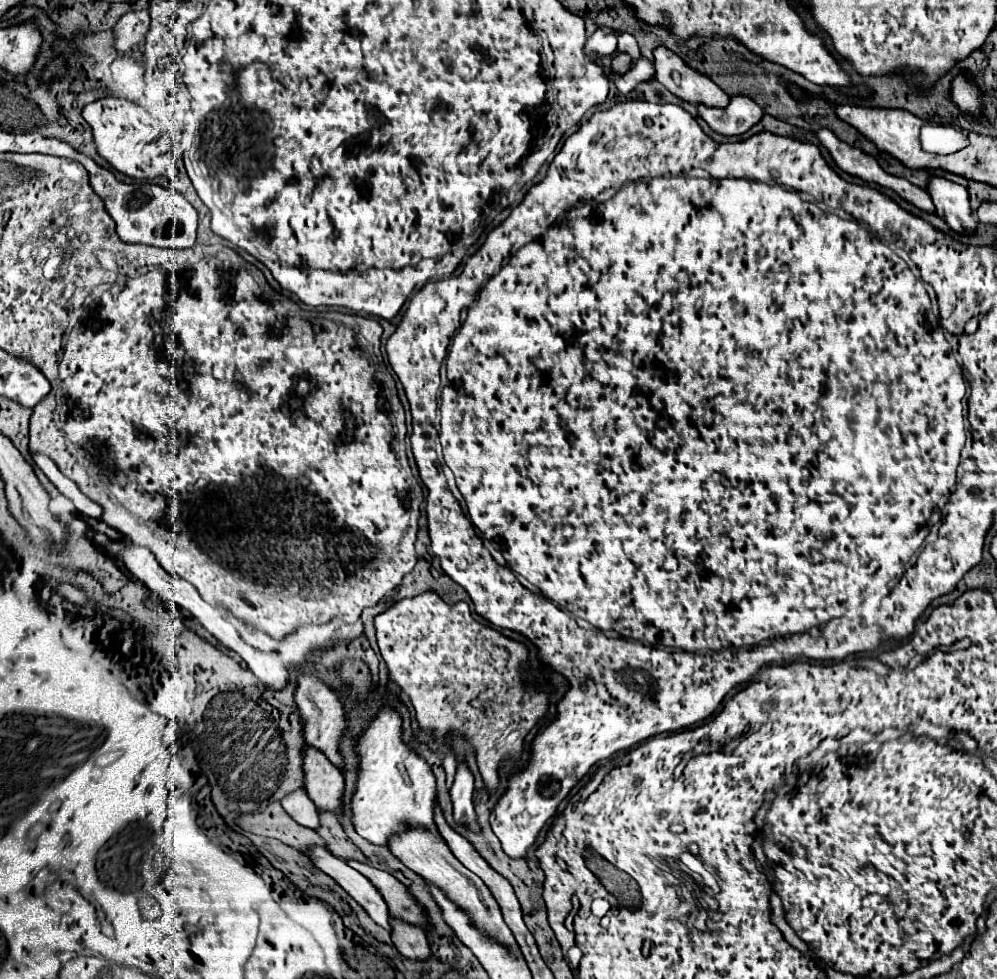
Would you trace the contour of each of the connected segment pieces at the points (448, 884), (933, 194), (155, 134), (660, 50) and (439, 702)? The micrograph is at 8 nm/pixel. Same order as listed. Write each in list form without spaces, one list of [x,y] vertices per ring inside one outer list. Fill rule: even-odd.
[[[412,828],[406,834],[394,838],[388,846],[390,846],[392,854],[396,858],[400,858],[408,868],[418,872],[430,884],[438,886],[446,894],[446,898],[450,898],[456,906],[460,906],[466,912],[466,916],[470,918],[472,926],[478,928],[482,934],[486,934],[486,938],[494,938],[494,942],[498,942],[502,948],[506,948],[514,956],[520,954],[520,946],[516,944],[510,928],[504,924],[500,906],[494,900],[494,896],[490,894],[488,886],[480,878],[476,878],[476,874],[470,874],[470,870],[466,870],[466,866],[462,866],[454,858],[454,854],[446,848],[446,844],[438,836],[430,834],[424,828]]]
[[[930,176],[926,190],[936,206],[936,214],[956,232],[972,232],[976,222],[972,218],[968,192],[964,186],[942,176]]]
[[[100,98],[88,104],[84,110],[84,120],[92,126],[94,142],[98,154],[118,172],[136,180],[150,180],[166,176],[172,168],[172,142],[164,126],[142,110],[138,104],[124,98]]]
[[[658,46],[654,50],[654,68],[656,68],[656,74],[654,78],[664,84],[672,94],[676,94],[678,98],[686,100],[686,102],[692,102],[692,104],[698,104],[698,102],[704,102],[706,106],[726,106],[726,102],[730,100],[724,90],[720,86],[716,86],[712,82],[710,76],[690,68],[678,54],[674,54],[672,50],[668,50],[666,46]]]
[[[432,590],[394,602],[386,612],[374,618],[374,626],[390,680],[394,680],[410,696],[412,706],[416,706],[420,728],[430,730],[434,740],[440,743],[451,741],[450,737],[456,731],[465,735],[464,738],[476,750],[476,762],[485,787],[491,793],[496,792],[501,782],[501,762],[506,758],[518,761],[528,732],[539,720],[547,719],[550,692],[538,690],[534,684],[523,680],[529,667],[526,644],[500,634],[492,626],[480,624],[470,614],[470,606],[466,602],[448,606]]]

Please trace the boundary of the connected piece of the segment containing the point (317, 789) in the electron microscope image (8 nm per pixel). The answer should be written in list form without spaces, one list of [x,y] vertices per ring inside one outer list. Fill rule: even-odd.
[[[306,748],[304,758],[304,770],[306,770],[306,792],[318,806],[318,810],[328,810],[342,814],[344,812],[344,776],[342,772],[326,760],[318,750]]]

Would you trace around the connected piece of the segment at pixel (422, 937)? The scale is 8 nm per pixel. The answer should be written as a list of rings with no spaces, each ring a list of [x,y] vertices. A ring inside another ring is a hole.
[[[394,918],[392,942],[398,948],[398,952],[406,958],[428,960],[432,956],[432,948],[430,948],[426,932],[418,926],[410,926],[410,924],[396,920],[396,918]]]

